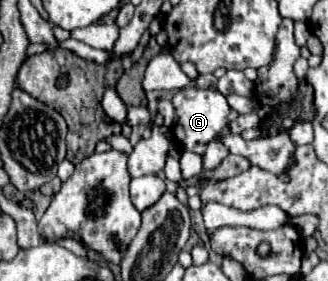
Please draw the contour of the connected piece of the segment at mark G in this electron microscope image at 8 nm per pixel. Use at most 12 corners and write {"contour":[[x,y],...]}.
{"contour":[[177,90],[171,136],[179,150],[203,156],[229,124],[217,90]]}

